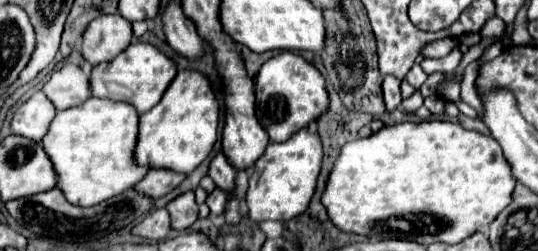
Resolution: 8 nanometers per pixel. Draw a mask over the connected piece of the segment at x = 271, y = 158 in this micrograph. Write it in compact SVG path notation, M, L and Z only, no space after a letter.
M310 127L300 129L284 143L270 143L264 155L252 167L250 187L246 197L250 219L256 223L262 223L266 219L288 221L304 213L304 209L308 209L308 203L316 191L322 157L324 157L324 149L322 149L320 135Z

